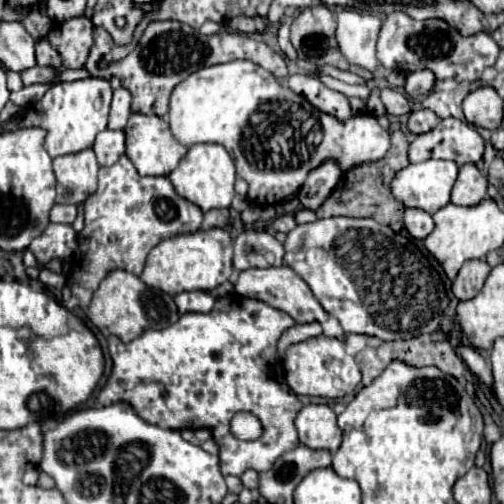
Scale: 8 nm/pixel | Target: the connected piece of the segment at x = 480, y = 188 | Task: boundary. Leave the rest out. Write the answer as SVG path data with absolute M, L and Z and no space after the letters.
M462 165L458 179L456 179L456 185L452 189L450 201L454 205L474 207L486 197L486 187L488 187L488 181L476 169L476 165Z

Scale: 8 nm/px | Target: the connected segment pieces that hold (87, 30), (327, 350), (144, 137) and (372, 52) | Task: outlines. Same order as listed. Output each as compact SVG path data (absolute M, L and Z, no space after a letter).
M74 17L64 25L54 25L48 41L56 45L66 69L80 69L92 47L92 21L88 17Z
M318 335L308 341L290 345L286 349L284 377L296 395L338 399L338 397L344 397L346 393L354 391L354 387L360 383L360 365L356 363L356 359L352 355L346 353L342 341L330 339L326 335Z
M132 113L124 133L126 133L126 155L134 163L140 175L168 175L188 151L184 145L180 145L174 139L170 125L156 115Z
M356 11L338 13L336 39L342 55L352 63L368 71L376 71L376 41L380 35L382 19L374 15L362 15Z

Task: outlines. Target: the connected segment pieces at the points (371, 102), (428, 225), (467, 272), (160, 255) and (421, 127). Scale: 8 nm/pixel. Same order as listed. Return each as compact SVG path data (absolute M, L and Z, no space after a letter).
M378 89L372 91L372 95L370 95L366 107L368 107L368 111L370 111L372 115L376 115L376 117L384 117L384 115L386 115L386 109L384 109L384 105L382 105L382 101L380 101Z
M406 209L404 227L414 239L426 239L434 229L434 221L432 221L432 215L422 209Z
M472 259L466 261L458 273L458 277L452 283L452 293L458 301L468 301L472 299L484 285L486 277L490 273L490 267L482 259Z
M226 229L196 231L190 235L176 235L152 249L140 279L154 289L170 295L184 291L212 291L226 283L232 273L232 237Z
M418 109L418 111L410 113L408 129L410 129L410 133L420 135L420 133L428 133L432 127L436 127L436 123L438 123L438 117L436 117L434 111Z

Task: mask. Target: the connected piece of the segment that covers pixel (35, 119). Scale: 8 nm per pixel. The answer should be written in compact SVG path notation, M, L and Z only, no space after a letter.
M86 77L72 83L58 83L50 87L46 95L40 101L36 101L30 109L6 121L4 131L16 131L18 127L42 127L46 129L44 149L52 159L68 153L78 153L92 147L96 135L106 129L110 101L112 101L112 87L104 79Z

